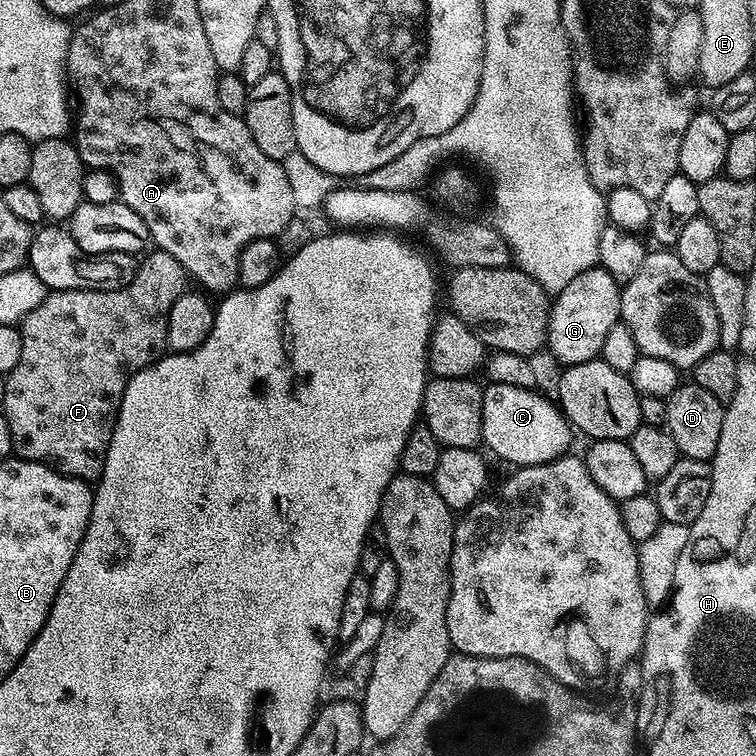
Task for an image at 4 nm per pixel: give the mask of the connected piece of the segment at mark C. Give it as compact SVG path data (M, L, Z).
M489 383L482 398L483 447L488 447L500 460L512 466L545 464L556 460L569 451L573 431L557 405L537 395L538 392L510 386Z

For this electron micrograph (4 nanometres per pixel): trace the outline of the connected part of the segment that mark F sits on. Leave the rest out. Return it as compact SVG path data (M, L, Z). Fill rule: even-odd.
M152 250L139 261L134 282L122 290L62 290L61 292L49 291L48 297L38 306L38 310L32 310L26 314L26 318L19 325L22 334L22 358L14 370L3 377L4 380L4 408L2 415L10 422L10 438L12 439L12 451L19 459L33 460L39 464L46 464L55 472L61 472L64 476L72 476L75 480L95 482L100 479L108 447L114 434L116 419L122 406L124 391L128 380L136 372L141 372L149 364L155 364L161 356L165 355L168 348L168 315L170 306L178 302L183 292L189 291L190 277L188 271L170 254L159 250Z

